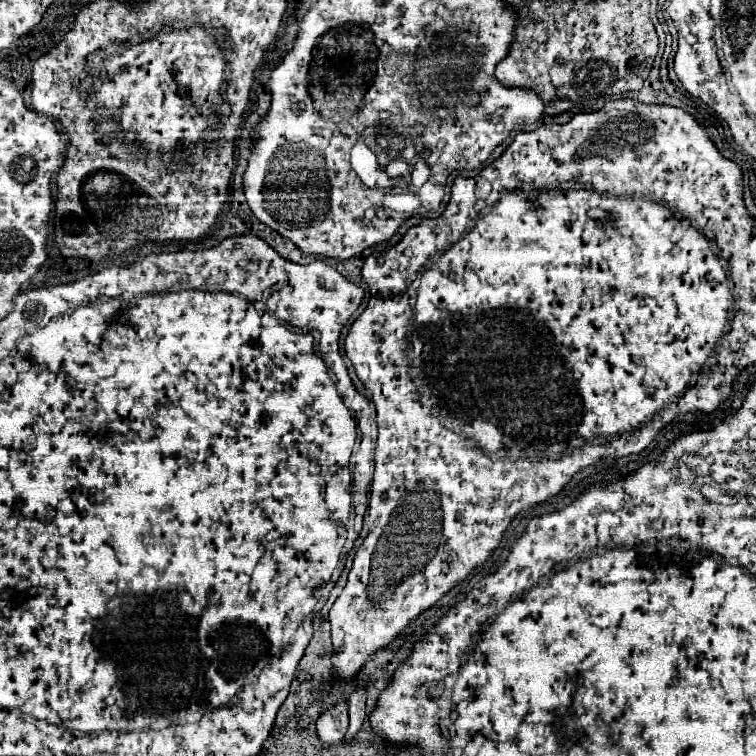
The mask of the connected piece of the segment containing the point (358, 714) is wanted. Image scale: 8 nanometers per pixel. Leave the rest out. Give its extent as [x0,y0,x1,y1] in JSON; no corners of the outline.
[345,688,365,740]

